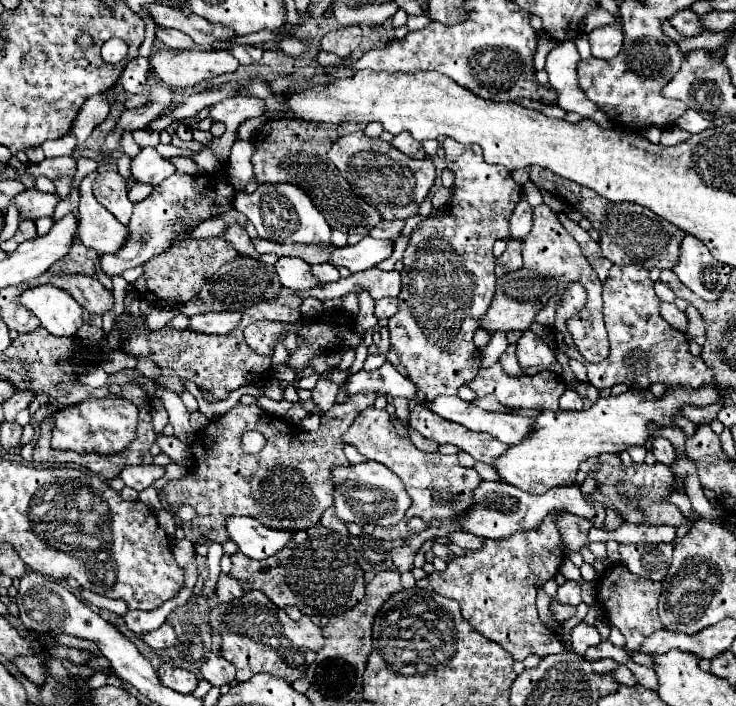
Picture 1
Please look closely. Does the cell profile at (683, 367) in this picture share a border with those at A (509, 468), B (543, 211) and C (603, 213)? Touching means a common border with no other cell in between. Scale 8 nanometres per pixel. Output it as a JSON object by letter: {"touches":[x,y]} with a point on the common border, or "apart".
{"A":{"touches":[689,387]},"B":{"touches":[571,282]},"C":{"touches":[632,264]}}

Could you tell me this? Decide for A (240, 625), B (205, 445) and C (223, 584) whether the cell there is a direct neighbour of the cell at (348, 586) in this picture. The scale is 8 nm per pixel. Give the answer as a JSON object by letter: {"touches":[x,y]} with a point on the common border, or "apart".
{"A":{"touches":[277,604]},"B":{"touches":[305,529]},"C":{"touches":[237,581]}}

